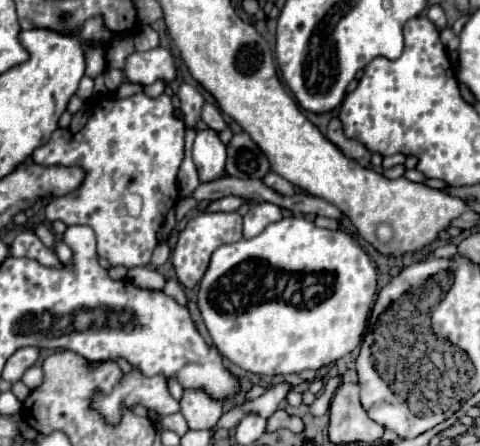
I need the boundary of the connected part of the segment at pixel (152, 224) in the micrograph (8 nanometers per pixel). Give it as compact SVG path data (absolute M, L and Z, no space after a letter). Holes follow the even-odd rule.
M133 94L129 98L111 98L111 96L103 96L103 98L95 98L91 104L91 114L87 118L87 124L77 132L77 136L71 136L69 130L61 130L57 128L49 142L39 146L35 152L33 152L33 162L41 164L41 166L79 166L85 170L85 180L81 182L79 190L73 190L71 194L73 196L51 196L49 202L45 204L45 216L49 222L55 222L55 220L61 220L65 222L67 226L75 226L75 224L85 224L89 228L93 228L95 232L95 238L97 238L97 254L105 260L109 260L111 266L125 266L125 268L135 268L135 266L149 266L149 260L151 260L151 254L157 246L157 230L161 228L165 216L169 214L169 210L177 204L179 200L179 186L177 186L177 172L179 172L179 166L183 162L183 156L185 156L185 124L177 118L173 118L173 104L171 104L171 98L167 94L159 96L159 98L149 98L145 94ZM125 196L137 196L141 198L141 208L139 208L139 214L137 216L129 216L127 212L127 206L125 206Z

